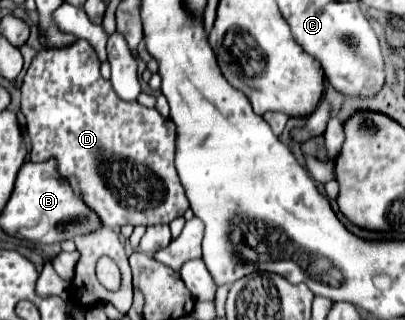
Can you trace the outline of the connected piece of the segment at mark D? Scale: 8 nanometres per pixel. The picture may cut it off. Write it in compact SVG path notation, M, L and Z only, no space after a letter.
M78 39L76 43L72 43L68 47L52 47L52 49L44 47L44 49L40 49L36 53L36 57L32 59L26 75L24 75L24 83L20 87L20 93L22 93L20 109L26 117L26 133L28 133L28 139L30 139L30 161L40 163L40 161L46 161L46 159L56 159L60 175L66 177L70 181L72 189L82 197L82 201L86 201L86 205L90 205L90 209L94 209L98 213L104 227L122 227L126 223L148 227L148 225L156 225L156 223L170 223L174 217L184 215L184 211L190 207L186 191L184 191L184 187L180 183L180 177L176 173L176 167L174 167L174 155L176 155L176 125L174 125L174 121L162 117L156 109L148 109L148 107L140 105L138 101L120 99L114 93L112 83L100 75L100 59L98 59L96 51L92 49L92 45L86 39Z

